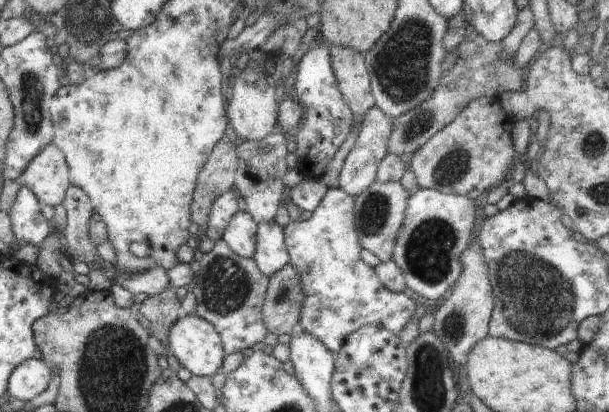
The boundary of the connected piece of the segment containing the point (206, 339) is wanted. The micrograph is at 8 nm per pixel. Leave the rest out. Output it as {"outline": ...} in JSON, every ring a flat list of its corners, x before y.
{"outline":[[195,313,181,316,169,327,168,347,180,365,188,369,192,376,211,378,216,372,220,372,225,356,223,343,216,328]]}

